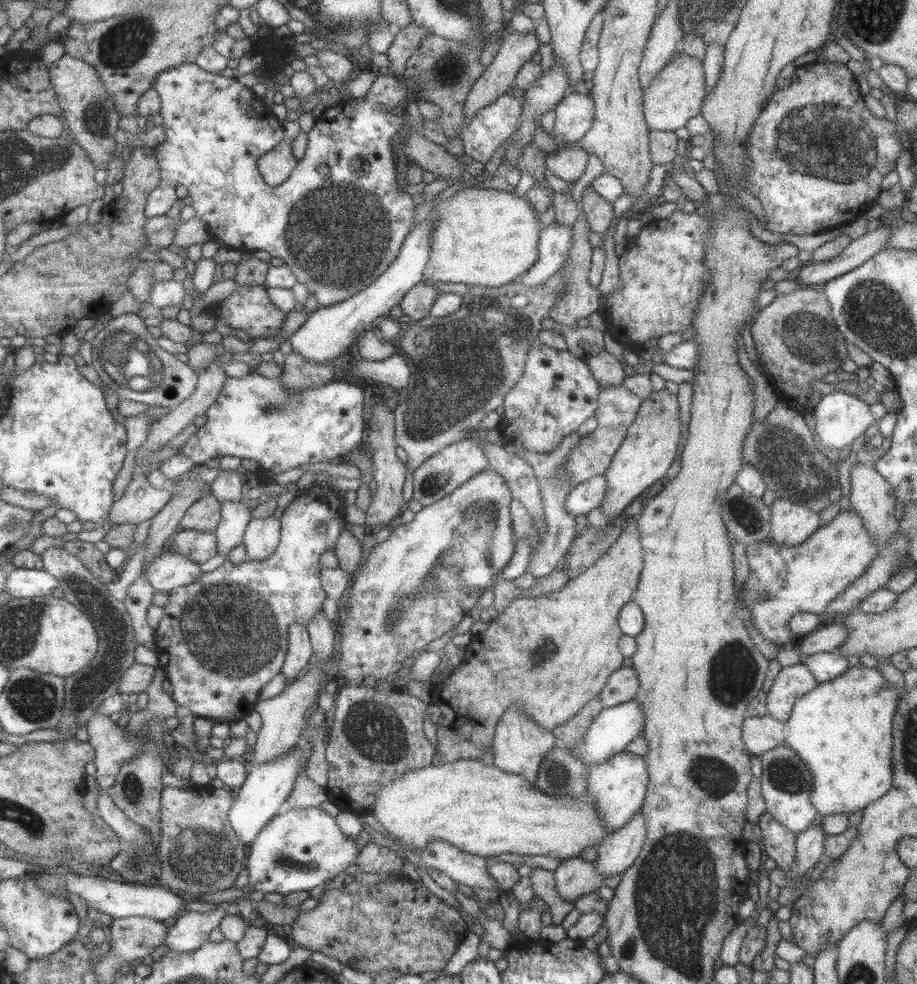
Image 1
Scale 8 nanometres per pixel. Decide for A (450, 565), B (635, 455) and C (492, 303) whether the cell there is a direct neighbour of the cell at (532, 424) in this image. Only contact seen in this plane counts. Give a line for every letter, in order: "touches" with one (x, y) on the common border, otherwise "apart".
A: apart
B: apart
C: touches (521, 373)

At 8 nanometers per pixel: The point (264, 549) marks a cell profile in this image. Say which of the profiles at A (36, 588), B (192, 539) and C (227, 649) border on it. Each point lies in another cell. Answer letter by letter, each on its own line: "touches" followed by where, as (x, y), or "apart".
A: apart
B: apart
C: touches (275, 547)

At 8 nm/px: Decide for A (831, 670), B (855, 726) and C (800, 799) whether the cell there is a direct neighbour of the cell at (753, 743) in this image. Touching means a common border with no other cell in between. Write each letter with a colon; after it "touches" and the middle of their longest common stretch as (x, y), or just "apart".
A: apart
B: touches (786, 731)
C: touches (771, 748)

